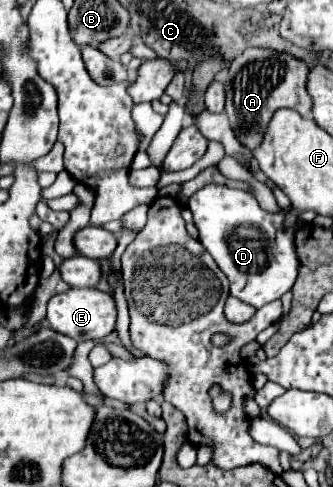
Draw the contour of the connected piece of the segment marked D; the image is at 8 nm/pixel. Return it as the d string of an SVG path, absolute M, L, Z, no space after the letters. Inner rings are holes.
M207 184L195 192L189 198L187 208L191 210L193 222L199 230L199 242L227 276L231 296L253 308L261 308L273 300L279 300L293 288L299 260L293 242L295 228L283 230L285 210L279 214L269 214L261 210L253 194L219 184Z

